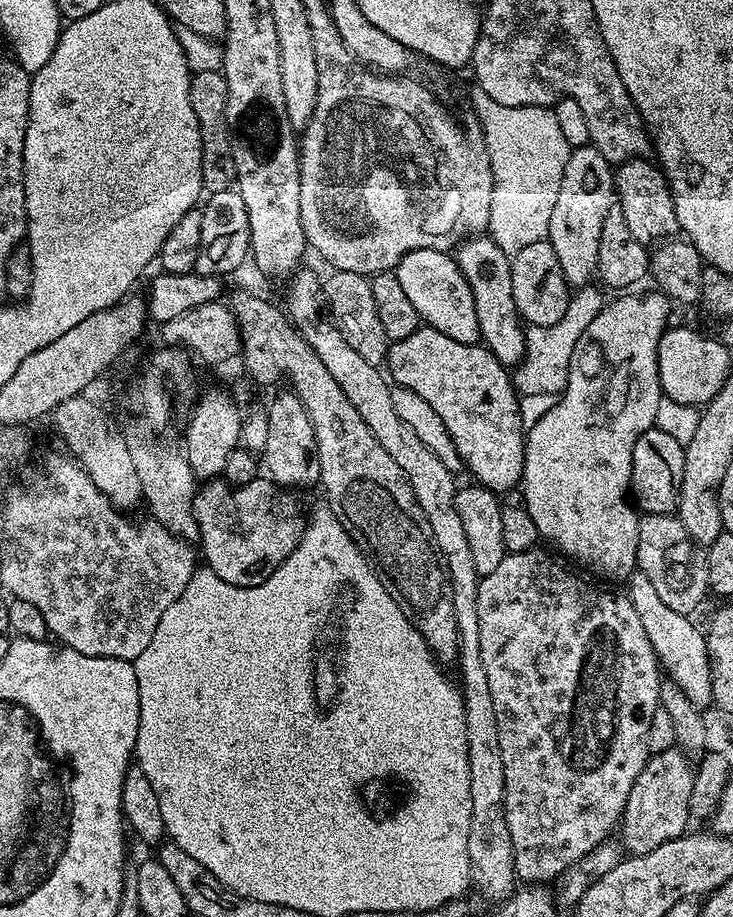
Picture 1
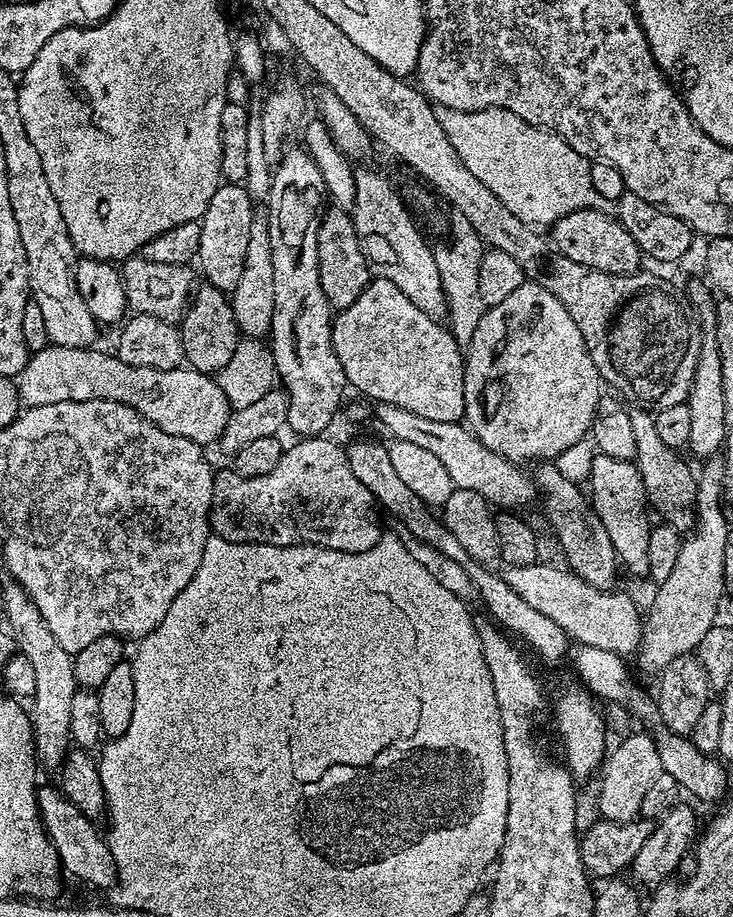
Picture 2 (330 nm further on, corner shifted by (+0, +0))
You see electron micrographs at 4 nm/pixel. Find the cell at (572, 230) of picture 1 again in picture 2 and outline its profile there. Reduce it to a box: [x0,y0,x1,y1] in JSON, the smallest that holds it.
[464,282,602,466]

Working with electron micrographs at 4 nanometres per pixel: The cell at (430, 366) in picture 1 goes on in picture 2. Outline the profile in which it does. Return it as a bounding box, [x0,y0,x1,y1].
[332,278,465,422]

